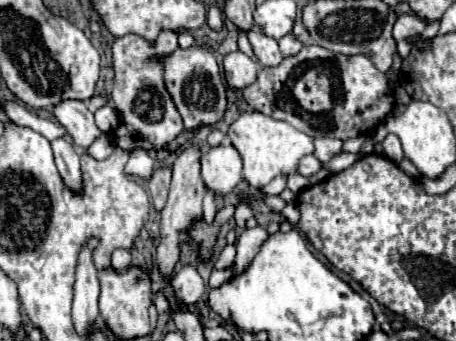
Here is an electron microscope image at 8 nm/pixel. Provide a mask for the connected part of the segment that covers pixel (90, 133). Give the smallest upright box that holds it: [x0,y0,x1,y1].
[52,99,102,147]

